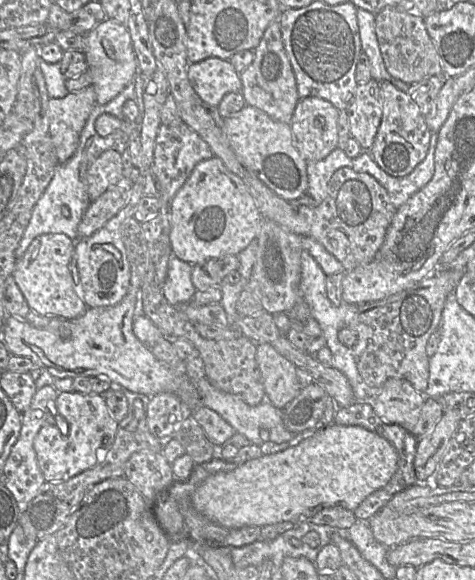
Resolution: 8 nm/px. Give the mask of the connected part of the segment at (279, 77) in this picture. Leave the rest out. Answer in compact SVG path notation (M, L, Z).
M279 20L268 25L253 53L252 63L239 73L242 82L241 94L246 105L266 113L278 122L289 124L299 97L295 75L282 42Z

